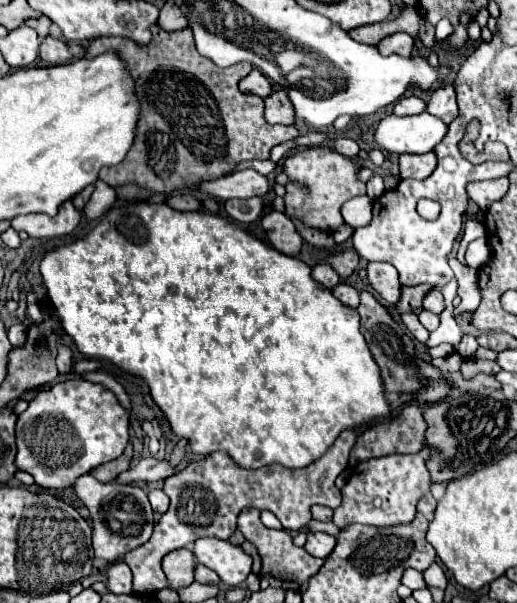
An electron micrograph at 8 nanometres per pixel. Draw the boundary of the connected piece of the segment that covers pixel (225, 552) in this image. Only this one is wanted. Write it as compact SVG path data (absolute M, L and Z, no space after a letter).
M202 537L194 541L192 553L198 563L216 571L220 581L228 587L238 587L240 583L244 583L252 567L252 557L230 541Z

